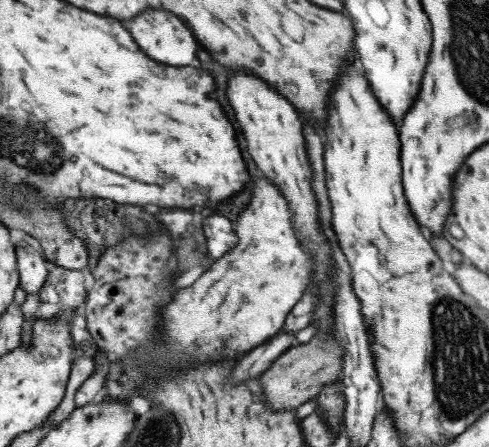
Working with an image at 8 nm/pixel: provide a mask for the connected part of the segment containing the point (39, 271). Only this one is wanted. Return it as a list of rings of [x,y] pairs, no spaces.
[[[25,240],[17,244],[19,254],[19,270],[21,270],[21,284],[27,292],[40,293],[48,279],[47,262],[45,258]]]

